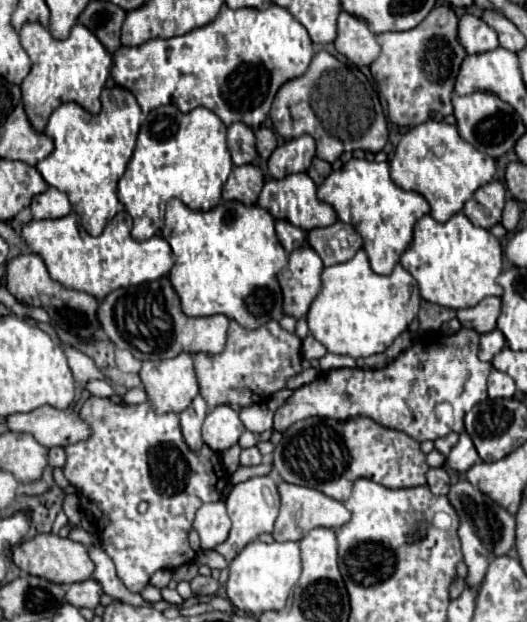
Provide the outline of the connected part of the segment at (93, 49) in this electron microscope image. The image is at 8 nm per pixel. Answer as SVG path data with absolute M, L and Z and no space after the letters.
M26 23L20 29L20 43L32 61L32 69L20 85L22 103L36 131L44 131L52 111L68 101L82 105L92 115L100 111L100 91L110 75L112 57L106 47L98 43L98 37L94 33L90 33L84 25L76 23L70 37L60 41L54 39L50 31L40 23Z

